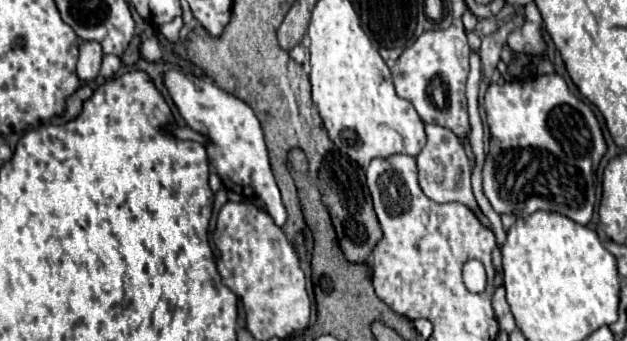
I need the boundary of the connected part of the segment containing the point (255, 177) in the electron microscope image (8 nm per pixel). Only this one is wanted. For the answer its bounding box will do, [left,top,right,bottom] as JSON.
[164,71,286,227]

